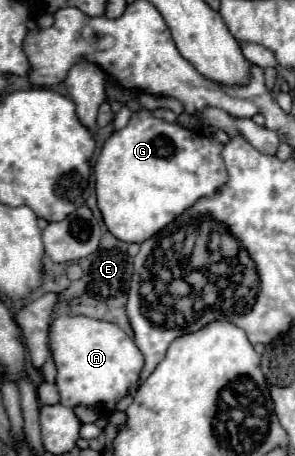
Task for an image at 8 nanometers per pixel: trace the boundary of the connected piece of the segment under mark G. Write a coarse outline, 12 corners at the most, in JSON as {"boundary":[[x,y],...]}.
{"boundary":[[133,113],[95,163],[107,229],[143,243],[227,181],[223,143]]}

